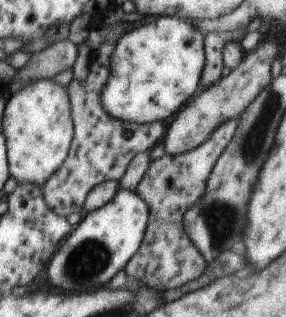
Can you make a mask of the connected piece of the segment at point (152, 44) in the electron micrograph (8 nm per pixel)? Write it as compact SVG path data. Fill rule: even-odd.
M158 17L155 22L148 22L127 31L115 45L111 56L111 76L101 90L101 104L109 116L133 124L151 124L171 118L183 104L200 90L200 78L205 66L203 35L191 24L191 20L177 17Z

